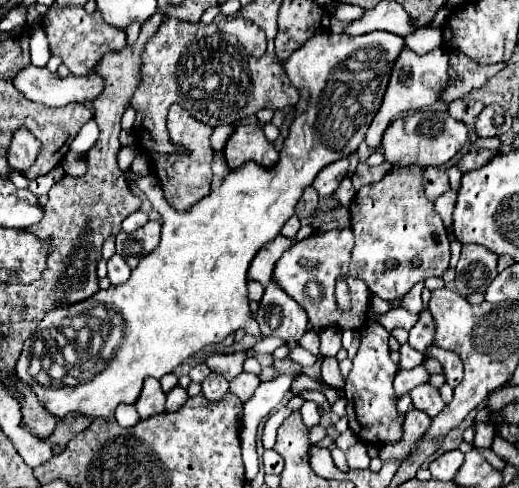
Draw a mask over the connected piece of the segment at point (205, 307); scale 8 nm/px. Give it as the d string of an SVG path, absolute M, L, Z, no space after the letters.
M372 31L360 37L352 37L348 33L322 33L310 37L298 51L294 51L284 61L284 71L292 85L300 91L300 101L296 103L296 115L290 123L288 137L282 143L280 159L274 163L274 167L262 167L254 161L248 161L246 165L238 167L236 171L230 171L218 189L210 191L210 195L202 197L194 207L190 207L186 213L178 213L170 209L170 205L162 197L162 187L154 185L154 175L136 179L136 187L148 197L152 207L162 215L162 241L160 245L140 259L138 267L132 271L130 279L124 285L112 285L106 291L98 291L88 301L76 303L68 307L58 307L48 312L39 323L36 332L57 328L62 320L68 316L74 316L84 309L88 309L94 303L106 303L122 313L124 319L124 339L112 359L112 363L98 373L94 379L86 381L84 385L76 387L46 387L40 385L32 375L24 375L24 355L20 355L20 361L16 363L18 377L32 383L32 391L38 395L40 403L58 419L62 419L66 413L80 411L84 415L96 417L112 417L118 403L134 403L140 395L142 383L146 377L160 379L166 373L172 373L174 367L178 367L184 359L198 353L202 347L220 343L224 337L234 333L236 329L244 329L248 335L254 335L256 339L262 337L258 323L248 307L246 297L246 281L248 281L248 269L260 247L268 241L272 241L276 235L280 235L284 223L294 215L294 207L298 199L302 197L304 189L312 185L314 177L320 169L334 163L336 159L348 157L358 149L362 143L374 115L380 109L382 97L386 93L390 71L404 49L404 39L396 33L388 31Z

